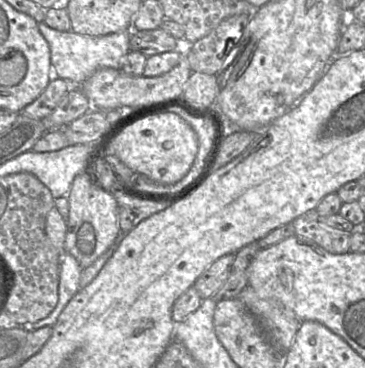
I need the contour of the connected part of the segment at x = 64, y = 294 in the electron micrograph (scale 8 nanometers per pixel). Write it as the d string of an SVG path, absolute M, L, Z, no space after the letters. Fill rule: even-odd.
M65 252L63 253L61 264L60 264L60 278L59 278L59 288L58 288L58 302L54 310L46 318L32 324L32 325L22 325L27 326L30 331L35 331L45 326L54 326L60 313L69 303L69 301L74 297L74 295L80 290L80 277L83 268L80 266L78 261L71 254Z

